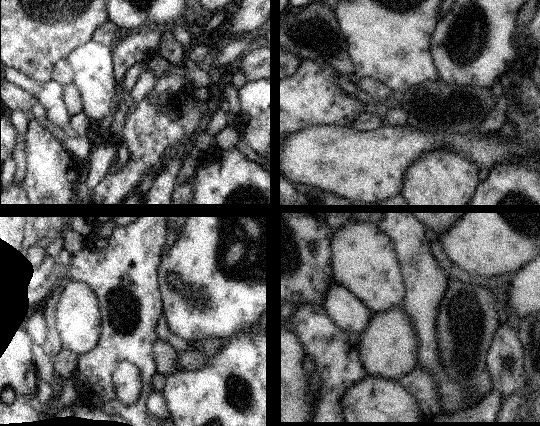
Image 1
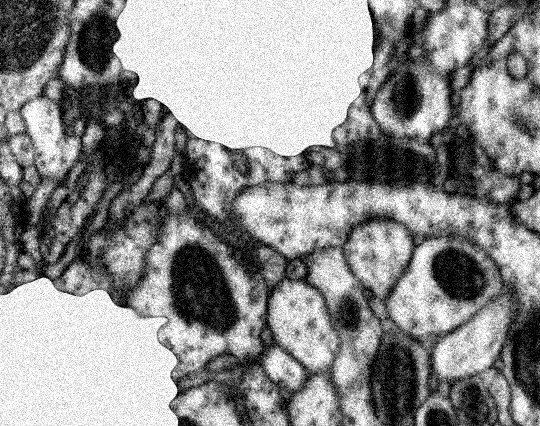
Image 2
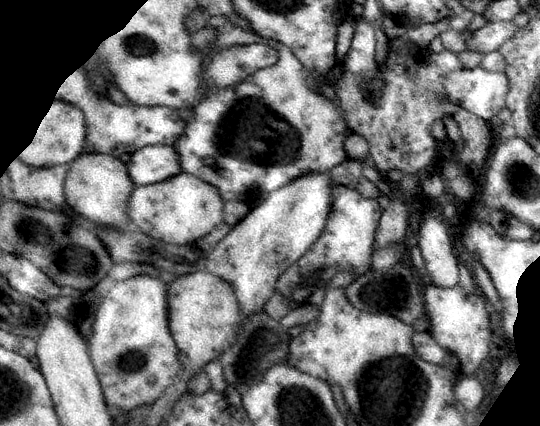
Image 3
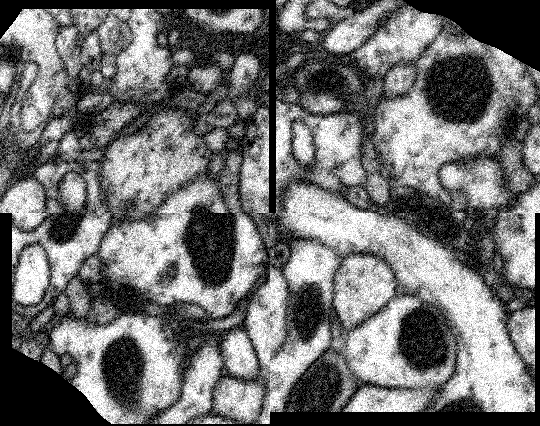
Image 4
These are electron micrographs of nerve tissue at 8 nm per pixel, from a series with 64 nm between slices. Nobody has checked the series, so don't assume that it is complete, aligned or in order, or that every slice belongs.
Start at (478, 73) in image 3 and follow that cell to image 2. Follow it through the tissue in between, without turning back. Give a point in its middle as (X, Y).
(58, 150)

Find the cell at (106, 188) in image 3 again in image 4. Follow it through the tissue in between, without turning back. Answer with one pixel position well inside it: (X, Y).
(239, 402)

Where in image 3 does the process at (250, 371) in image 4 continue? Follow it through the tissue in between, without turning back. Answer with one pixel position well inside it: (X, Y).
(154, 163)

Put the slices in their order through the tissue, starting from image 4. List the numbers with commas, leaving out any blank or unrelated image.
4, 2, 1, 3

